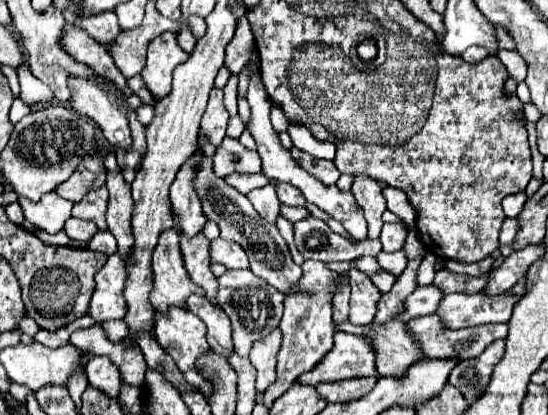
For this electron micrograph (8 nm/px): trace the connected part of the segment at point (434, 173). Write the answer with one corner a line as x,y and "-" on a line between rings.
439,50
435,64
437,78
431,104
427,104
427,120
423,128
411,136
411,140
403,140
405,144
385,146
341,140
317,122
311,122
307,128
317,140
329,140
337,146
335,166
341,174
365,174
407,194
409,204
417,214
415,226
421,234
425,250
439,258
477,262
487,258
499,246
499,228
505,220
501,200
507,194
523,192
531,180
531,152
527,144
527,132
517,120
513,120
513,112
521,110
521,100
517,96
503,94
503,82
509,74
495,56
487,56
477,64
469,64
463,58
453,58

